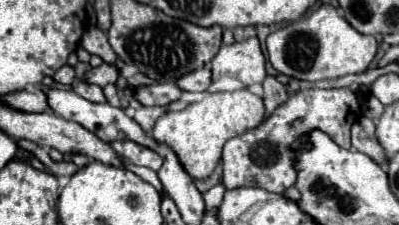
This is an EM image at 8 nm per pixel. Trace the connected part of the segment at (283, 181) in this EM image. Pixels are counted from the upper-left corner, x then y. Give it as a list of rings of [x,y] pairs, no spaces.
[[[307,89],[295,93],[287,103],[283,103],[275,113],[263,121],[259,127],[233,137],[223,149],[223,185],[227,189],[239,187],[259,187],[271,193],[283,193],[295,185],[297,171],[293,169],[293,151],[289,145],[301,139],[311,129],[325,131],[337,145],[349,149],[349,129],[351,115],[359,113],[357,95],[351,89]]]

